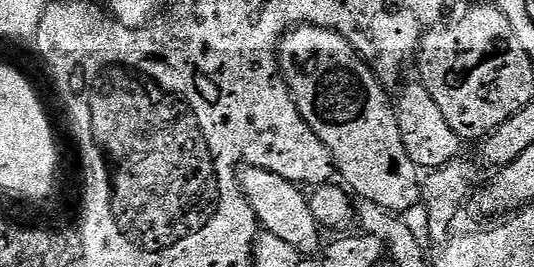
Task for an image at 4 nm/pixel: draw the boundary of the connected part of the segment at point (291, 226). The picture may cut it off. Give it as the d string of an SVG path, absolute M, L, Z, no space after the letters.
M246 168L246 173L240 178L241 192L249 200L257 216L257 224L273 237L278 237L290 250L313 249L313 241L323 241L323 233L319 228L315 215L311 215L311 207L306 194L296 189L292 180L279 173L268 173L266 169Z

